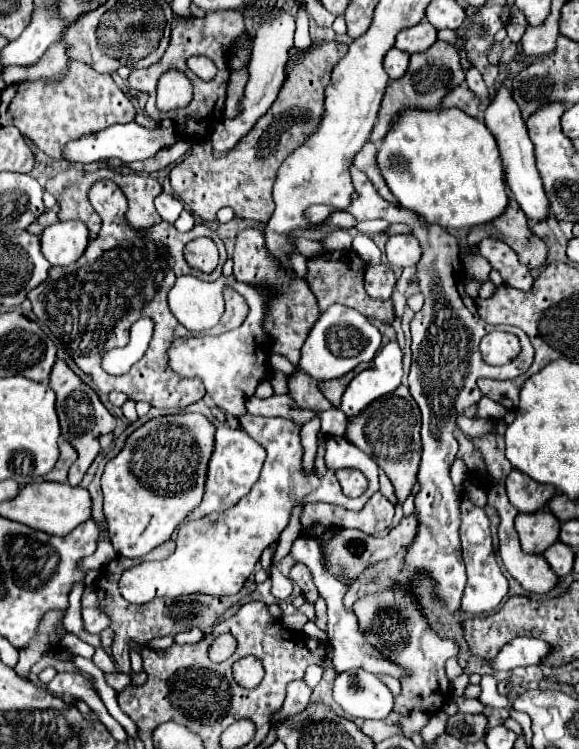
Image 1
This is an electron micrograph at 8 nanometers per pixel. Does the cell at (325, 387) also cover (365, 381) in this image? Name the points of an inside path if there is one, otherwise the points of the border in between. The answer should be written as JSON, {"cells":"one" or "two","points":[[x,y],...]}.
{"cells":"two","points":[[340,409],[342,396],[350,385],[351,379],[354,379],[360,372],[371,368],[373,361]]}

